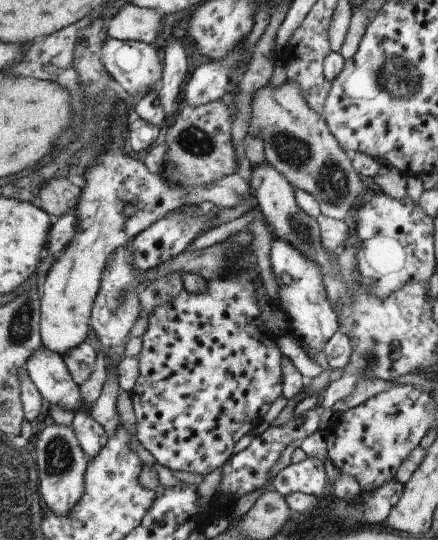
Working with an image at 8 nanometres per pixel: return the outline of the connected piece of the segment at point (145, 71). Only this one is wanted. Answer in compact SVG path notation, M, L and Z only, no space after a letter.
M108 37L102 45L101 61L105 71L129 96L143 96L158 88L162 78L162 62L156 49L140 41L121 41Z

